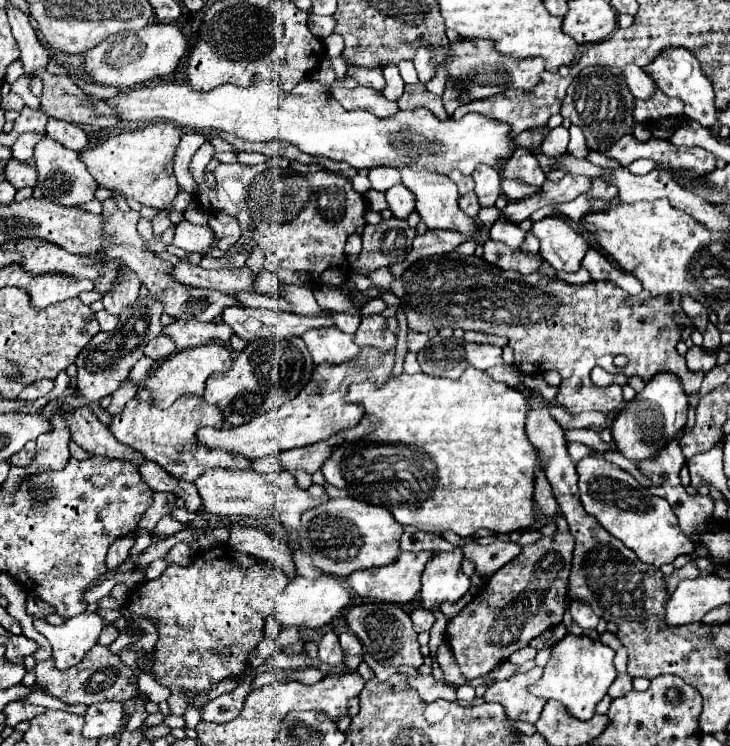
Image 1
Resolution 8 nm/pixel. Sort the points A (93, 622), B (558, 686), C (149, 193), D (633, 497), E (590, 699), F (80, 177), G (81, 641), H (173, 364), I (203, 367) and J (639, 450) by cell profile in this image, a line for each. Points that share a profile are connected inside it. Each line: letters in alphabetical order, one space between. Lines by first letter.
A G
B E
C
D
F
H I
J

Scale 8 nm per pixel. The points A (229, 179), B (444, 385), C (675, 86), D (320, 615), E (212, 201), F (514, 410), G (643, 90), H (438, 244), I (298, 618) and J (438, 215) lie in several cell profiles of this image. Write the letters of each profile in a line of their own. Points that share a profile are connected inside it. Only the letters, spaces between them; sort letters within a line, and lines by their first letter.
A E
B F
C
D I
G
H
J

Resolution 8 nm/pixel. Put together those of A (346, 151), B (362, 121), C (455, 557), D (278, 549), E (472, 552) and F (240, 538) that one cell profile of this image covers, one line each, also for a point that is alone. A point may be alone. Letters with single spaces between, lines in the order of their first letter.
A B
C
D F
E

